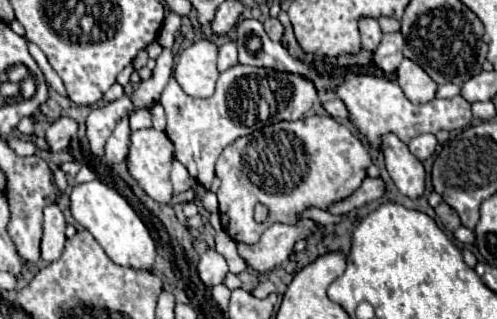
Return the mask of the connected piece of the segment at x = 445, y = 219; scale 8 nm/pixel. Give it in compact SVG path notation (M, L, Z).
M441 203L441 205L435 209L435 213L437 213L437 217L441 219L443 227L445 227L447 231L451 231L451 233L461 225L459 215L457 215L457 213L455 213L455 209L451 209L447 203Z

